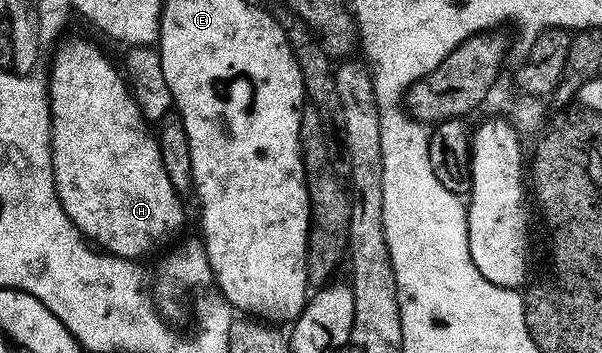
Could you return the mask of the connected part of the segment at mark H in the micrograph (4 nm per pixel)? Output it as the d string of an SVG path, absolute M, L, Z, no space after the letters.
M86 39L64 43L53 52L54 64L48 78L50 152L60 205L91 244L121 259L141 260L141 255L150 255L157 247L165 248L169 239L179 238L178 230L186 223L183 196L168 179L157 138L146 128L147 120L142 118L123 72L118 72L113 61Z

